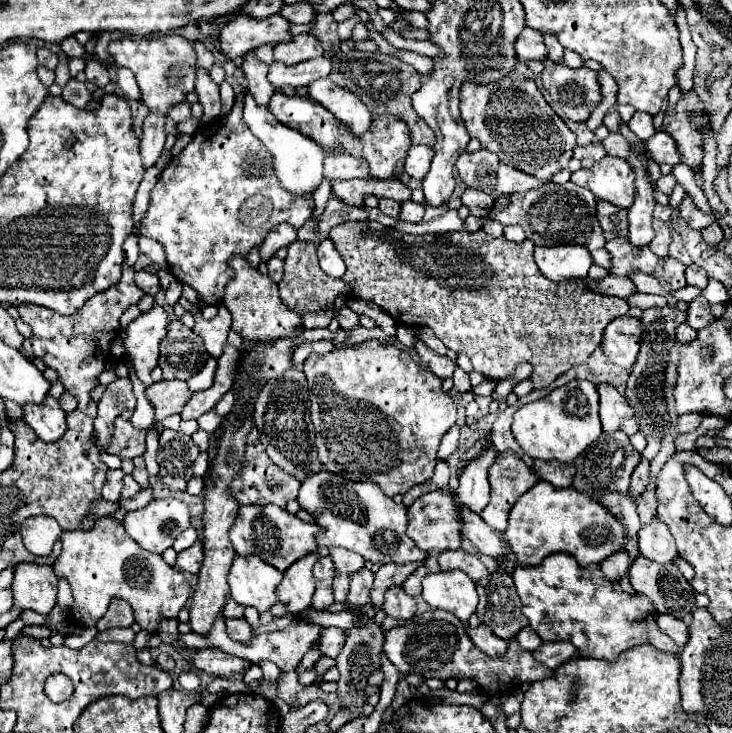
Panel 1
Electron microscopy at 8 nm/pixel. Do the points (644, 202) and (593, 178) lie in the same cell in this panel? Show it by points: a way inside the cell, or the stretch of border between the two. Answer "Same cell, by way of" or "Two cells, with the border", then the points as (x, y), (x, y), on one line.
Two cells, with the border (626, 160), (634, 168), (634, 173), (636, 174), (636, 196), (634, 199), (634, 204), (628, 209)

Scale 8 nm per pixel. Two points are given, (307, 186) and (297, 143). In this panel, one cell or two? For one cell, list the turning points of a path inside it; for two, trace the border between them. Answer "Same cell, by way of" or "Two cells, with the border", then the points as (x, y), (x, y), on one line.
Same cell, by way of (304, 165)

